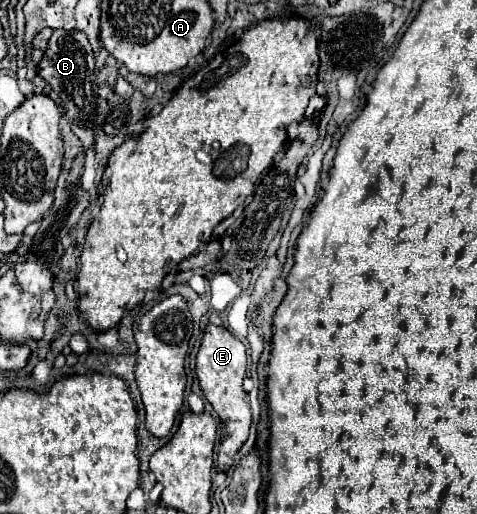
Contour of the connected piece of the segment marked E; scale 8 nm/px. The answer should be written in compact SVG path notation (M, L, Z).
M208 324L204 330L202 346L196 356L196 376L200 382L200 388L206 396L206 400L216 410L220 422L222 422L222 434L220 434L220 448L218 448L218 470L228 472L234 464L236 452L242 448L242 444L248 440L248 430L252 422L250 404L246 400L246 392L242 390L242 380L246 376L246 348L244 344L234 338L224 326Z

